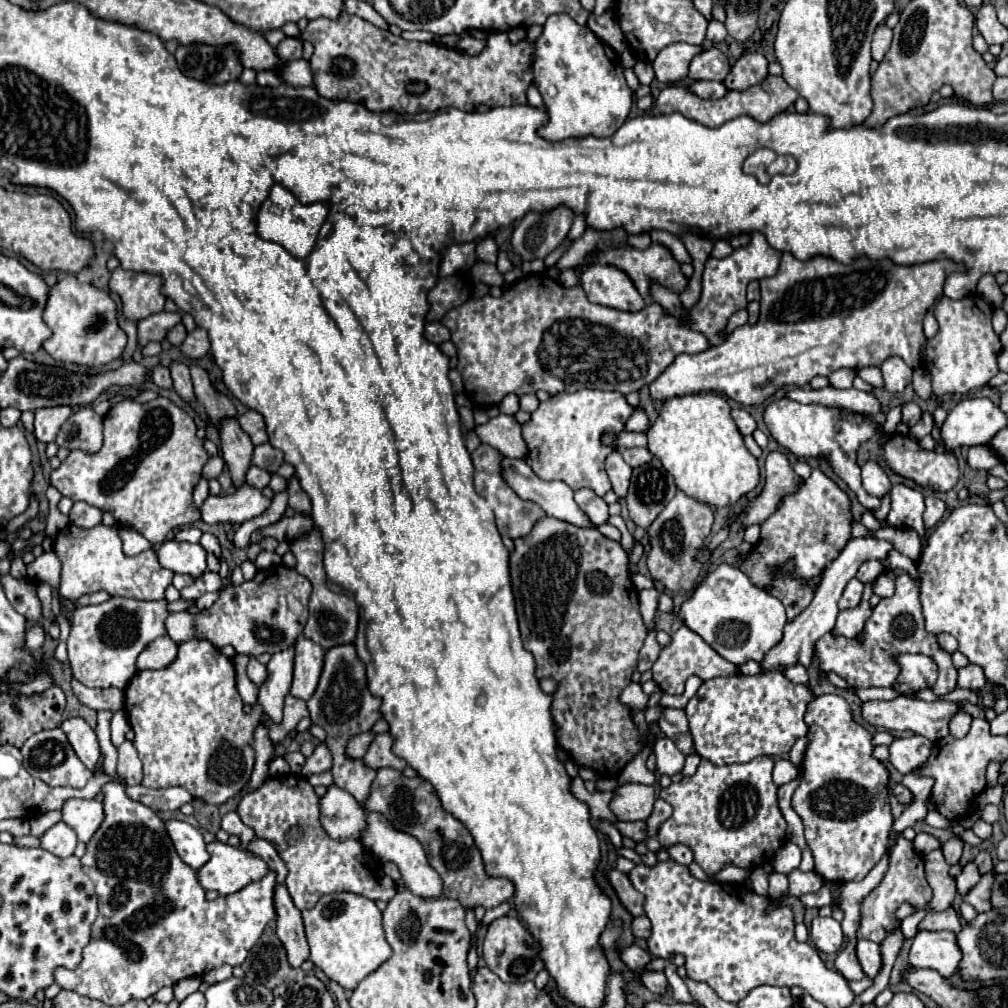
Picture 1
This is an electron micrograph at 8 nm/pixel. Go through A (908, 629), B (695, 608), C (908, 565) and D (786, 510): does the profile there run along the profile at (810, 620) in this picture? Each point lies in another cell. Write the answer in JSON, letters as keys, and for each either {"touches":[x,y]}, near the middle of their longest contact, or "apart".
{"A":{"touches":[816,641]},"B":{"touches":[777,643]},"C":{"touches":[886,554]},"D":{"touches":[837,555]}}

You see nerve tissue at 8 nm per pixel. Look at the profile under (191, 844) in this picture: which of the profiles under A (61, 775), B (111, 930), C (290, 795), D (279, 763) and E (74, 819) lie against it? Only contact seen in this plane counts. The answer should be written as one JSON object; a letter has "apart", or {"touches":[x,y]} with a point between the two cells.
{"A":"apart","B":{"touches":[175,848]},"C":"apart","D":"apart","E":"apart"}

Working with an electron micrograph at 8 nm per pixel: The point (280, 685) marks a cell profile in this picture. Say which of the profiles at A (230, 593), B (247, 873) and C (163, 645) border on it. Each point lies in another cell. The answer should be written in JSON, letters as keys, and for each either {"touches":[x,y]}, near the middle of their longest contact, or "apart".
{"A":{"touches":[282,650]},"B":"apart","C":"apart"}

